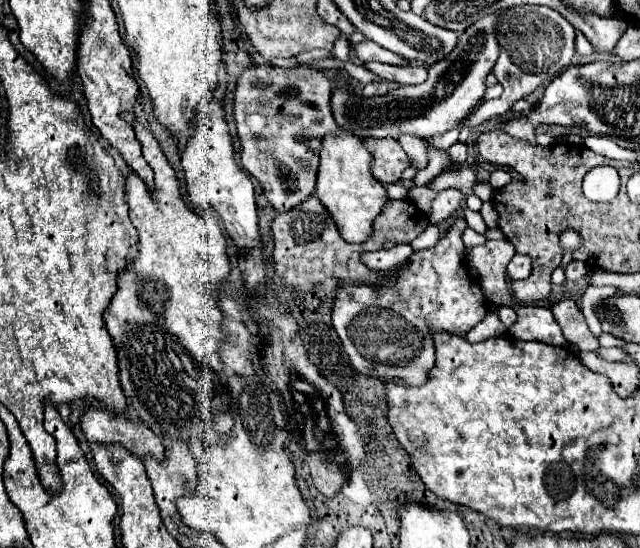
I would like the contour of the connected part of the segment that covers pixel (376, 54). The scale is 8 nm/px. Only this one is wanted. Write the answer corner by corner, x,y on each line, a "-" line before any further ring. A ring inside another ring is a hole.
364,40
360,44
354,46
356,48
356,54
362,62
368,62
368,60
376,60
376,62
386,62
386,64
400,64
400,66
406,66
406,64
412,64
410,60
378,46
376,42
370,42
370,40

